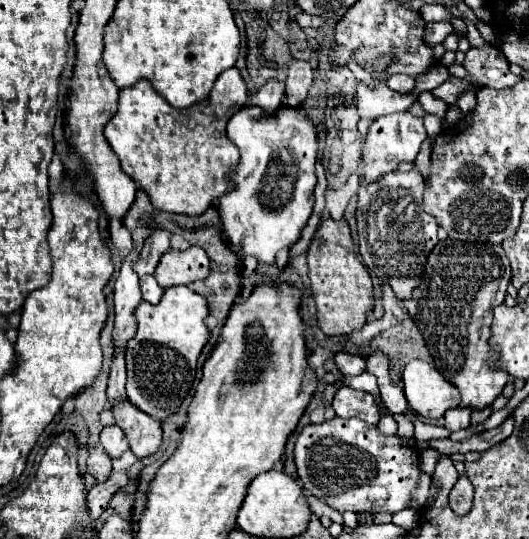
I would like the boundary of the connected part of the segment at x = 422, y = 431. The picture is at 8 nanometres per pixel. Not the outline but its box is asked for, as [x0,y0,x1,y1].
[404,412,450,442]

